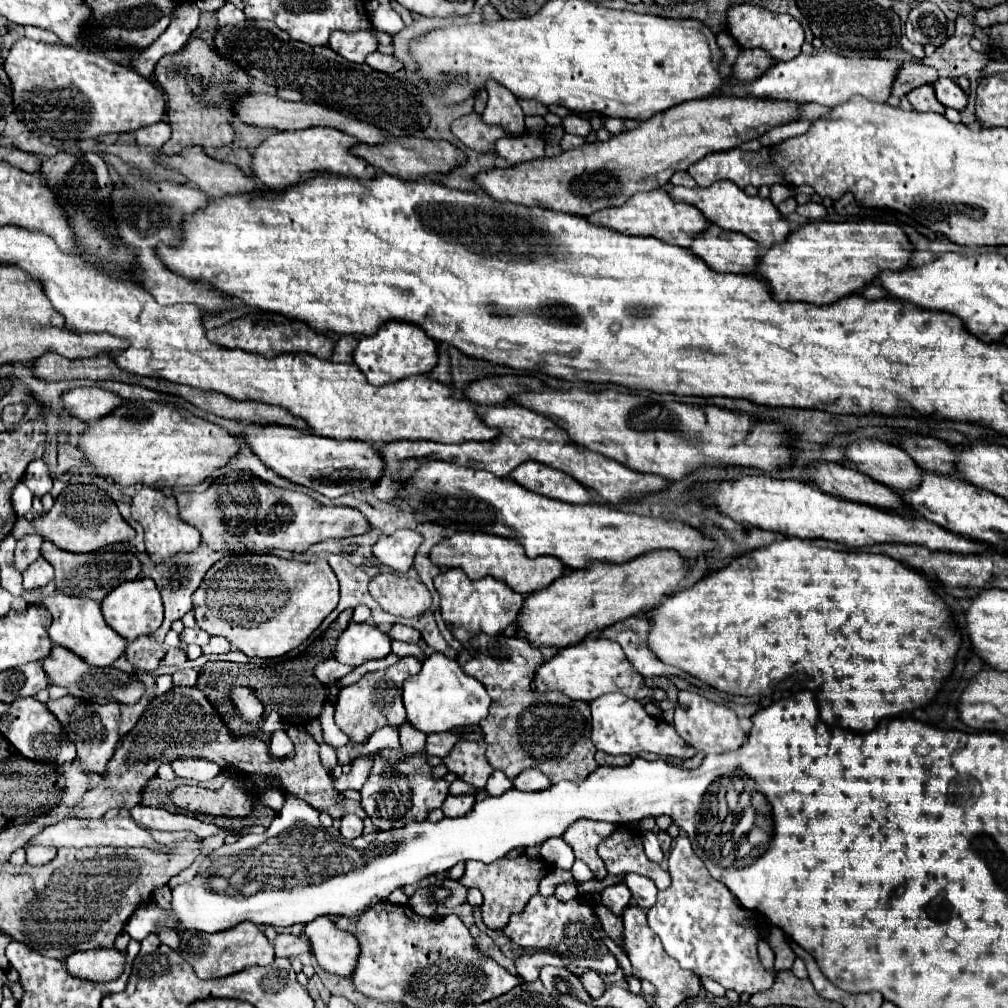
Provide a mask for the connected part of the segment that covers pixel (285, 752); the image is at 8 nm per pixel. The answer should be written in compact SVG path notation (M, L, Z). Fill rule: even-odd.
M276 730L270 738L270 754L274 758L286 758L294 752L294 744L292 740L286 736L284 730Z

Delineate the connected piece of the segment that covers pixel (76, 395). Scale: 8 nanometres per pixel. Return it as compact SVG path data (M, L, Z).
M76 388L62 396L62 404L72 416L90 424L122 406L122 398L104 388Z

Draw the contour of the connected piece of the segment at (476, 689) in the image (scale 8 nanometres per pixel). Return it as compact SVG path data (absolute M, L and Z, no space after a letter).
M434 652L430 658L426 658L422 670L402 684L402 698L408 722L424 734L476 726L488 716L490 708L490 696L486 688L476 678L468 676L456 660L444 656L442 652Z

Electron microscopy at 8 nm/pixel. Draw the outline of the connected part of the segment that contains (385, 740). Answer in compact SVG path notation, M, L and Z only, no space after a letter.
M381 728L372 734L373 738L369 739L366 744L366 751L362 751L359 756L368 753L382 751L386 747L397 749L400 747L399 733L394 732L394 728Z

